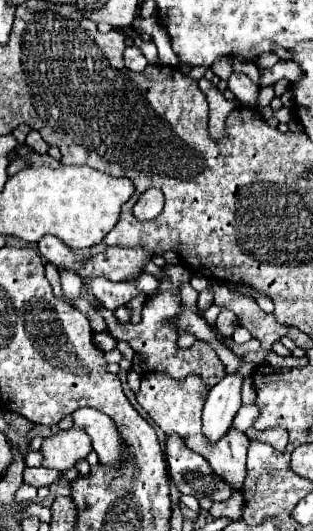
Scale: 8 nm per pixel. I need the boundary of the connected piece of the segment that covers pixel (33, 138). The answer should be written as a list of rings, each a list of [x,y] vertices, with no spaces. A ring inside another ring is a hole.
[[[30,131],[30,133],[28,133],[26,145],[28,145],[30,149],[34,149],[36,153],[46,153],[46,151],[48,151],[48,143],[40,137],[38,131]]]

